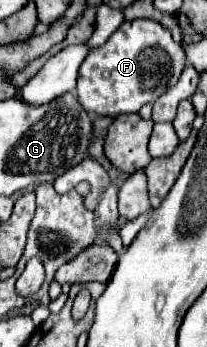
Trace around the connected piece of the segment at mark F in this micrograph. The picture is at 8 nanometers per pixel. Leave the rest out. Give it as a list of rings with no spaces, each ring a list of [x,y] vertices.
[[[150,19],[124,21],[112,37],[98,49],[92,49],[78,73],[78,101],[94,115],[118,117],[138,113],[142,105],[154,103],[166,89],[176,85],[186,65],[186,53],[174,43],[168,29]]]

